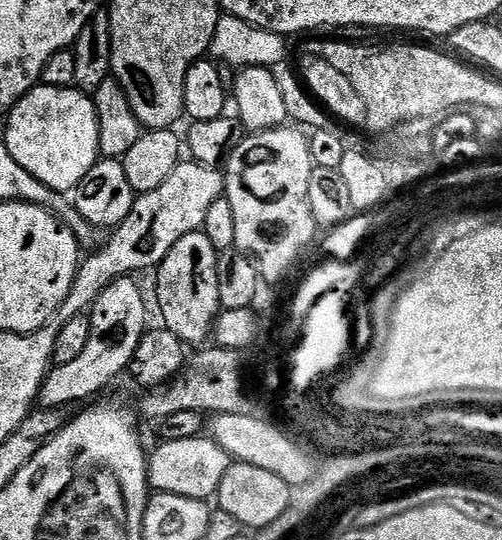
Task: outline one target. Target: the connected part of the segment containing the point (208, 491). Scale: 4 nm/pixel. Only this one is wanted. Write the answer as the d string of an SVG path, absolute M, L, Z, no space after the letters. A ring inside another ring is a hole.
M198 437L187 441L171 441L170 443L161 441L158 444L154 451L152 448L147 459L149 464L149 486L154 492L162 495L182 495L183 497L206 501L212 500L216 496L219 485L223 481L227 469L231 466L230 455L217 442L209 437Z

